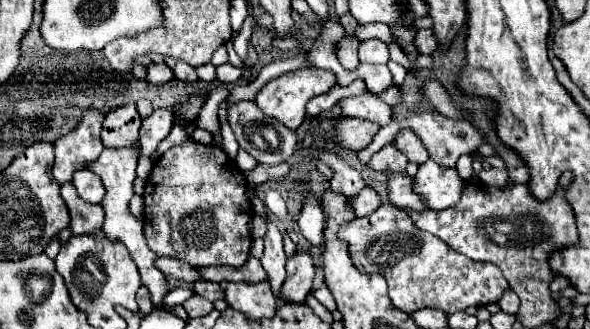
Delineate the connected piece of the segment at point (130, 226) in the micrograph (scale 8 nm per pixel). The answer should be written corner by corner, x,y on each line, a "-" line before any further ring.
135,144
135,146
129,146
129,148
105,148
101,152
101,156
95,160
95,164
91,164
91,170
103,180
105,188
107,188
107,194
101,202
101,206
105,208
105,224
103,224
103,230
105,230
105,236
111,238
111,240
121,240
133,262
137,264
139,268
139,274
141,274
141,282
149,288
151,292
151,300
155,306
163,306
163,294
167,292
167,284
165,284
165,276
153,266
153,260
157,258
155,252
149,250
147,246
147,240
143,236
143,222
137,220
135,216
131,216
129,212
129,200
133,198
133,180
137,178
135,170
137,170
137,162
141,158
141,146

